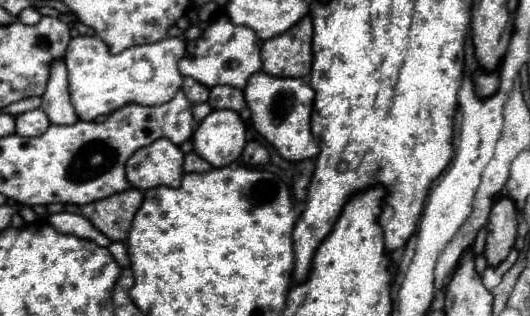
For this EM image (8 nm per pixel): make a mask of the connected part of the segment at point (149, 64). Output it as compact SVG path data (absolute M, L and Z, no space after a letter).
M98 36L72 38L64 60L70 74L70 100L78 118L90 122L126 104L156 106L172 100L182 86L178 60L184 56L184 50L186 42L170 36L152 44L130 46L120 54L112 54Z

